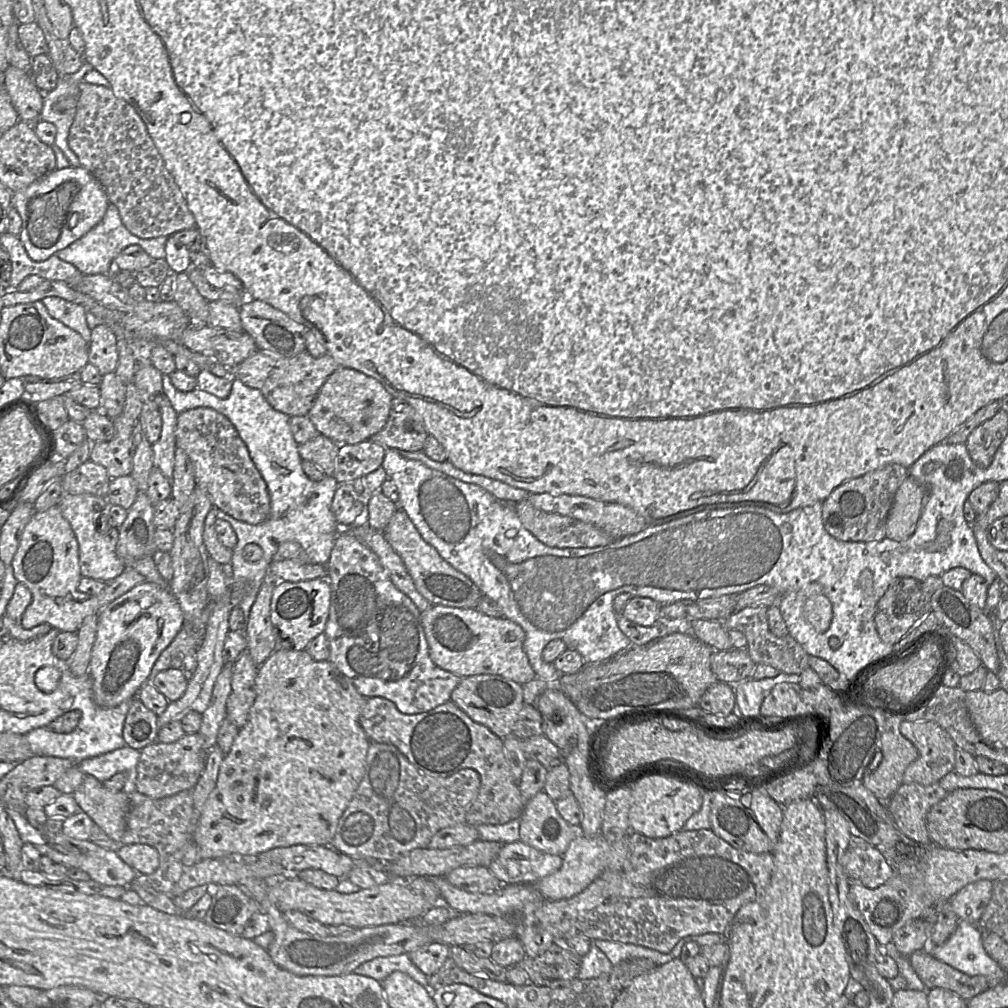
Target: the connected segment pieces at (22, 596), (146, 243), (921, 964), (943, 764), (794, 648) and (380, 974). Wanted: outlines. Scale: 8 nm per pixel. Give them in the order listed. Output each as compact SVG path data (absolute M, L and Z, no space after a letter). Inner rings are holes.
M18 582L2 618L8 630L8 638L28 641L47 634L53 628L49 624L40 624L31 629L23 628L22 616L31 601L30 590L24 584Z
M109 203L106 213L93 229L68 247L55 253L61 260L73 264L82 274L108 274L114 270L113 260L126 247L140 246L153 259L165 259L166 236L143 239L132 234L123 224L115 204Z
M926 949L914 951L908 960L927 990L947 989L966 1001L1000 984L998 978L967 975L936 959Z
M903 721L902 735L917 748L918 758L905 770L902 783L929 786L954 771L956 745L950 735L933 721Z
M764 606L746 607L723 620L723 626L726 630L737 630L745 635L746 650L755 664L769 665L780 673L800 674L809 667L809 655L792 636L777 637L771 633L768 627L767 609Z
M406 953L394 956L376 957L361 964L353 973L371 977L382 982L395 971L408 974L412 979L426 988L431 987L429 977L413 964Z

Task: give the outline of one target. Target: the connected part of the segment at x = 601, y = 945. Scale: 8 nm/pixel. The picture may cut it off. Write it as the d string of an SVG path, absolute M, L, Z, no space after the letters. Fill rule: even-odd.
M601 939L591 940L606 955L612 965L631 958L647 958L657 966L670 962L673 957L671 953L662 953L657 950L646 948L635 944L627 944Z

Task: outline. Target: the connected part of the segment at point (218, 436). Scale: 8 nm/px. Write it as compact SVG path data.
M198 407L179 413L176 421L176 447L181 448L190 458L198 485L209 494L213 507L218 508L236 520L258 525L270 517L270 496L266 482L250 457L248 448L236 428L223 414L208 407Z

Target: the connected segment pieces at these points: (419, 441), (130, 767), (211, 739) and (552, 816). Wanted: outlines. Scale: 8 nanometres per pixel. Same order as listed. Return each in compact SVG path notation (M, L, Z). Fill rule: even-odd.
M393 398L386 425L369 440L386 449L417 452L423 450L428 435L413 407L403 399Z
M124 746L99 756L84 759L75 764L85 774L94 776L102 783L116 773L125 773L126 782L122 791L130 795L136 791L137 767L140 760L140 752L141 750Z
M225 664L218 676L210 705L202 714L199 733L204 737L205 751L216 747L217 735L222 722L226 718L226 704L231 693L233 664Z
M543 790L526 802L520 818L520 840L544 853L562 856L569 844L582 835L579 826L567 823L558 813L556 803Z

